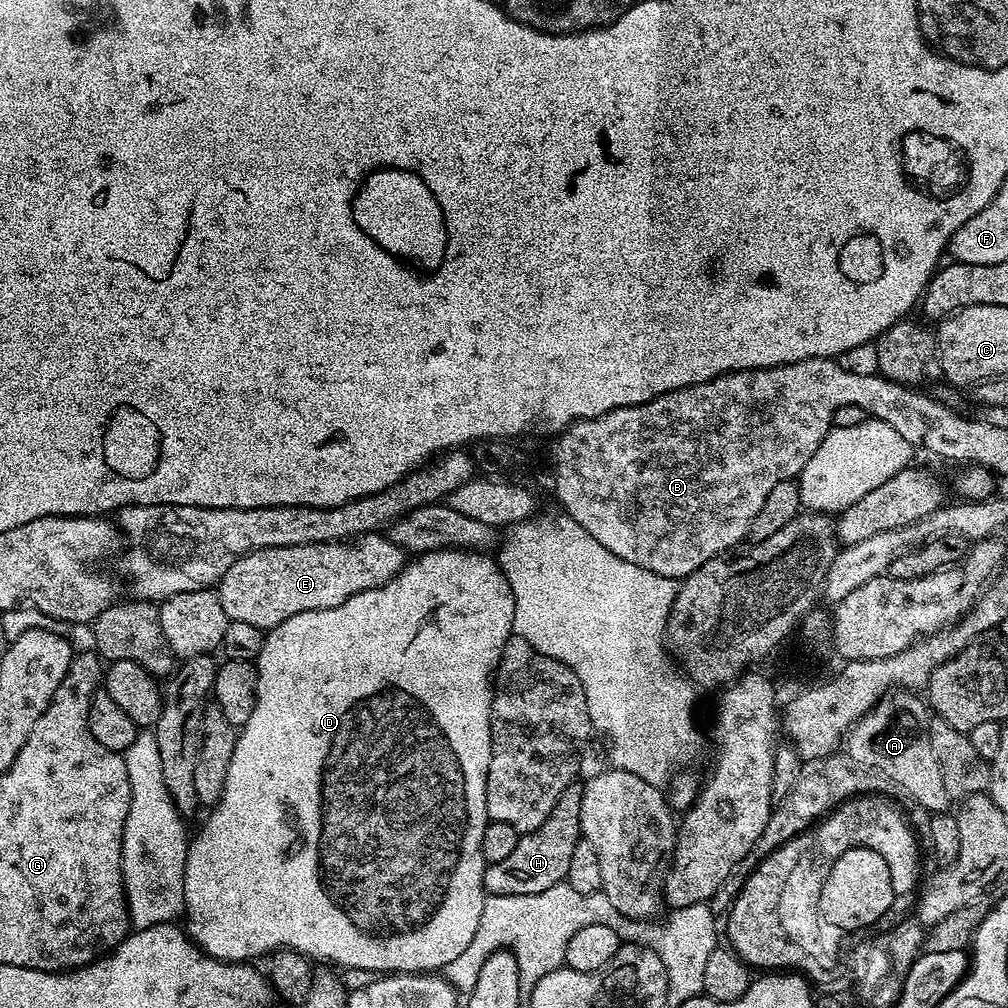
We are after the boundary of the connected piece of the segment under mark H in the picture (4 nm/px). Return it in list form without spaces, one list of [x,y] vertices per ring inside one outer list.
[[[574,782],[562,790],[555,810],[538,826],[538,830],[521,835],[518,846],[502,862],[490,864],[484,870],[484,891],[494,896],[517,896],[518,894],[542,894],[550,886],[563,884],[568,879],[570,857],[574,846],[582,839],[580,814],[583,783]]]

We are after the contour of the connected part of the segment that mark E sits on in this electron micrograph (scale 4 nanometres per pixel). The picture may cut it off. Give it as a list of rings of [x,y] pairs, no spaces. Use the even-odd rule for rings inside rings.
[[[369,534],[357,539],[355,542],[337,542],[334,544],[299,544],[298,546],[270,546],[262,550],[254,550],[247,552],[242,558],[238,558],[238,562],[234,562],[234,566],[230,566],[230,570],[226,570],[226,574],[220,579],[218,591],[220,601],[222,602],[222,610],[226,610],[229,620],[237,620],[238,622],[250,622],[250,626],[258,626],[265,630],[278,626],[282,622],[286,622],[286,618],[294,618],[294,614],[302,614],[306,610],[326,610],[338,606],[342,602],[346,602],[346,598],[350,598],[354,594],[358,594],[362,590],[374,590],[380,588],[386,582],[390,582],[390,578],[394,578],[402,571],[406,563],[406,553],[403,548],[399,548],[394,542],[390,542],[387,535]]]

